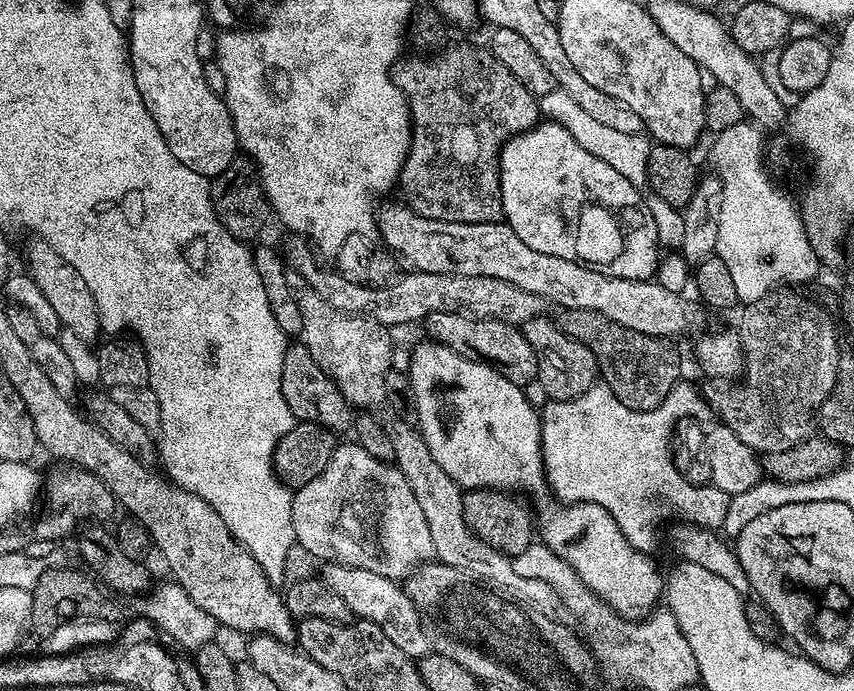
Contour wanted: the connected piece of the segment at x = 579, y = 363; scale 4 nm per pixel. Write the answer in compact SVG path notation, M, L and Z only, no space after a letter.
M547 315L536 316L522 325L522 331L526 342L530 342L530 346L536 351L536 380L548 400L573 400L597 383L598 369L594 354L590 354L590 350L586 350L582 342L567 336L556 325L555 319Z

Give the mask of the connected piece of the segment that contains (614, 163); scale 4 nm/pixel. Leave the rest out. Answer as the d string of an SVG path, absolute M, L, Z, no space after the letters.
M558 87L550 94L539 97L538 103L541 117L570 130L570 134L574 134L574 142L578 142L582 150L590 150L594 158L602 158L606 166L618 170L618 174L622 174L622 178L626 178L626 182L630 182L634 187L643 189L648 184L648 159L652 144L643 135L621 134L618 130L594 122L594 118L590 118L590 114L586 114L586 110L582 110L582 106L578 106L578 102L570 98L570 94Z

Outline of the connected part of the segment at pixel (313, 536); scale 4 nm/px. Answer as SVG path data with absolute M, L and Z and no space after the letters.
M355 442L337 443L330 462L326 462L326 470L322 470L318 478L295 489L292 517L297 545L301 549L304 547L310 555L317 556L320 562L374 570L374 574L382 574L397 582L403 581L421 564L429 563L436 554L434 542L430 542L430 526L426 526L422 506L418 506L418 498L414 498L414 490L410 488L410 482L402 470L395 463L366 454L366 450Z

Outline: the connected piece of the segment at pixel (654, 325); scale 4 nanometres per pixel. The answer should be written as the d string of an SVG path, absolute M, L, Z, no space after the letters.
M381 203L376 213L376 228L384 239L383 247L397 257L405 256L415 271L502 278L502 282L510 282L522 290L530 290L530 294L538 294L545 302L552 303L553 300L560 304L561 309L594 310L610 318L610 322L618 322L618 326L638 330L638 334L677 338L687 328L700 328L704 324L705 309L699 303L691 304L686 297L671 292L666 285L656 284L655 279L614 278L585 264L554 258L554 254L538 254L538 250L530 250L530 246L526 246L526 242L522 242L522 238L518 238L518 234L514 234L514 230L503 222L438 222L434 218L422 218L422 214L403 203L387 203Z

